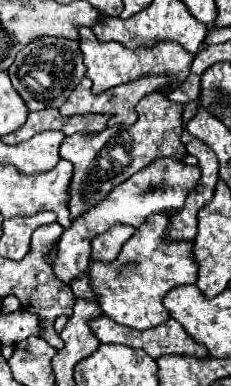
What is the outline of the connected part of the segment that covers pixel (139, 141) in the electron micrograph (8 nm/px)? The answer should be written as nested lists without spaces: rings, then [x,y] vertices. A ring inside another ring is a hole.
[[[150,93],[136,105],[138,121],[134,127],[110,127],[102,133],[76,133],[66,137],[60,149],[60,157],[74,163],[74,177],[70,185],[70,213],[72,219],[86,213],[94,203],[106,197],[106,191],[114,189],[130,175],[146,167],[156,157],[184,159],[186,149],[180,141],[182,135],[182,103],[174,103],[162,93]],[[134,147],[134,149],[132,149]]]

